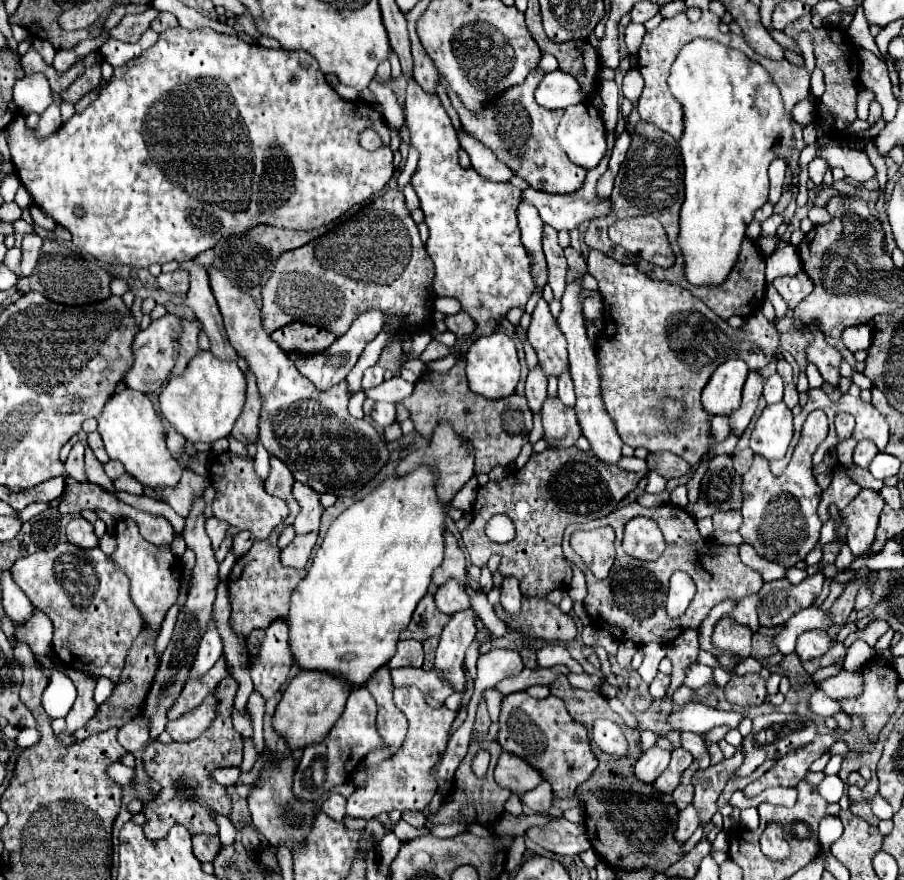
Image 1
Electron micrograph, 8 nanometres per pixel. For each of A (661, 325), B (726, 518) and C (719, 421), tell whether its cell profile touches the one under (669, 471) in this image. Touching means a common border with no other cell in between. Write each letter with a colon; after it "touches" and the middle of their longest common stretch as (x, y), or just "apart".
A: touches (675, 454)
B: apart
C: apart

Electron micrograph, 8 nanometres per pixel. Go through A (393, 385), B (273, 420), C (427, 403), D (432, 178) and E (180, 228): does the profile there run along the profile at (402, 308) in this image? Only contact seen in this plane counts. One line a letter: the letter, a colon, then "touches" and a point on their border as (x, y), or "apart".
A: apart
B: touches (261, 323)
C: apart
D: touches (433, 269)
E: touches (374, 196)

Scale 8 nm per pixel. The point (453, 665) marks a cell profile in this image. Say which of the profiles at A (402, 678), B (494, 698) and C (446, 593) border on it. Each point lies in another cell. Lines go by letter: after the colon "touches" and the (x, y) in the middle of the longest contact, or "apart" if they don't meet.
A: touches (444, 678)
B: apart
C: touches (460, 610)

